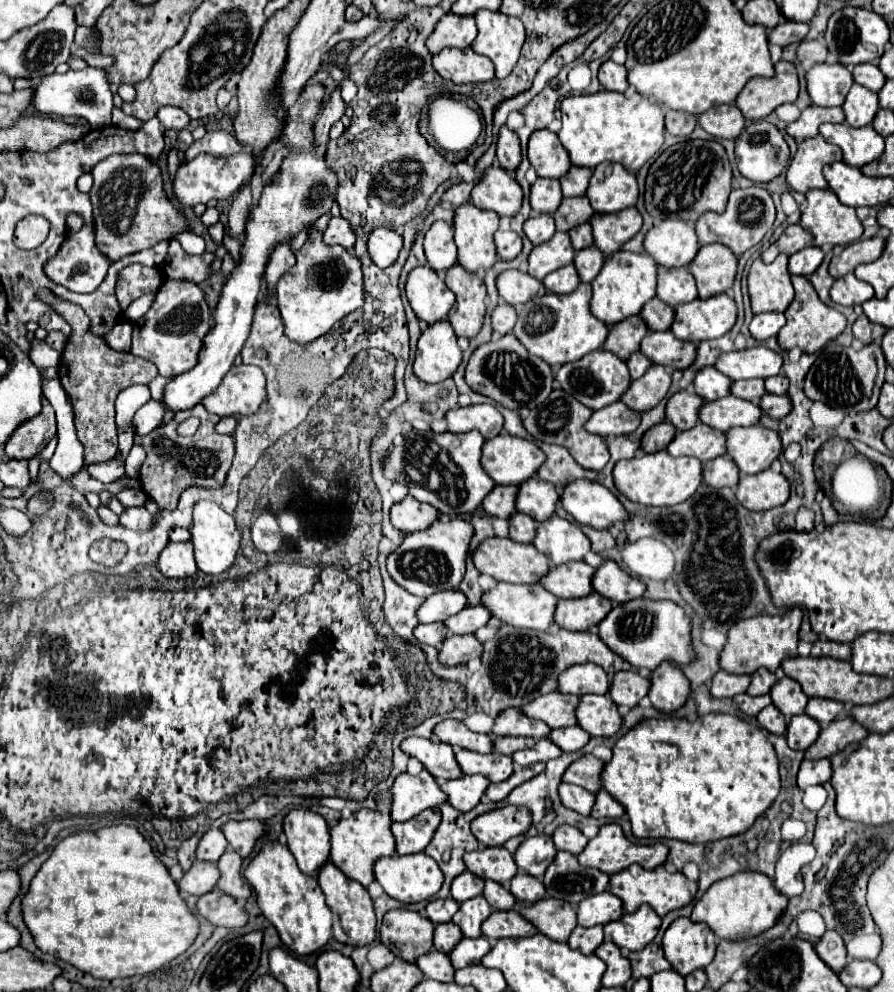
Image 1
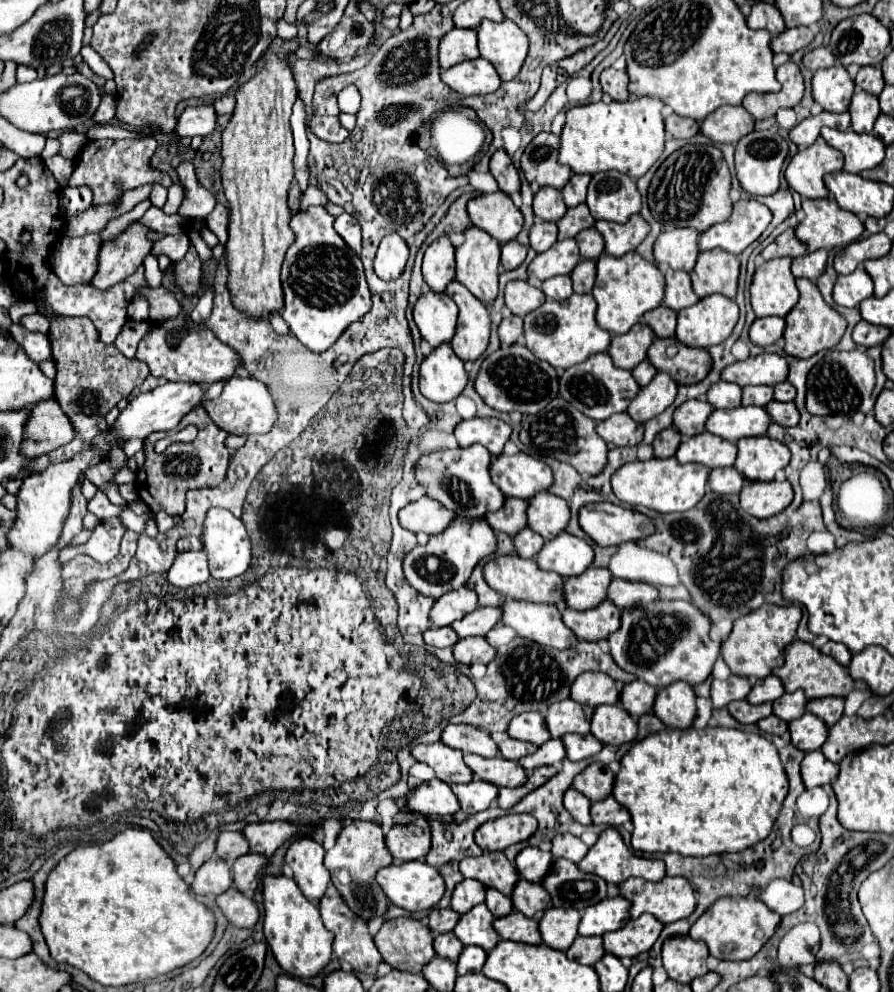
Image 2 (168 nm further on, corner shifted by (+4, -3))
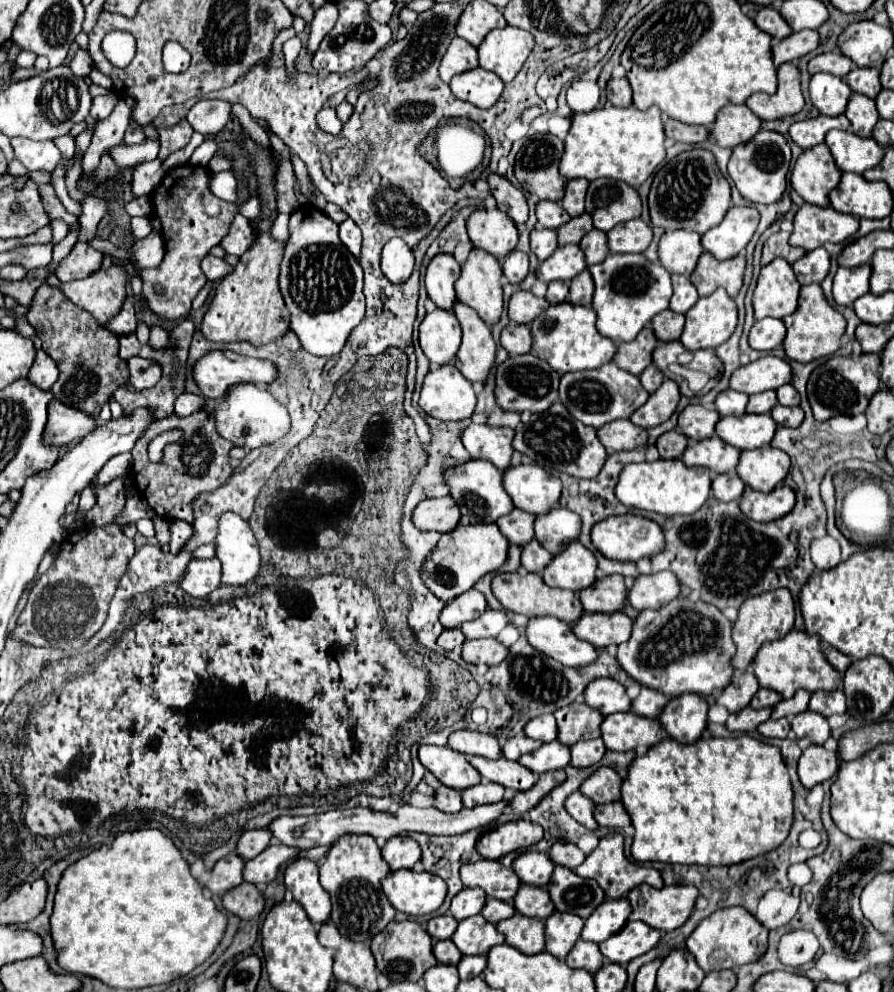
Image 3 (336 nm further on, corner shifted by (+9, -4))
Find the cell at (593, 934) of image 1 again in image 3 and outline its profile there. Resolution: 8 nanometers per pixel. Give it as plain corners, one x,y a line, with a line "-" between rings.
579,940
575,948
569,952
565,962
571,968
583,968
583,970
589,970
589,974
595,974
603,966
605,960
597,944
587,944
585,940

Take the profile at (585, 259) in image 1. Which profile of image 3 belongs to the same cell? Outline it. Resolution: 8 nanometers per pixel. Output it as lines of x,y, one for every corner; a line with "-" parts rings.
583,270
579,276
575,276
575,280
571,280
569,302
579,306
591,306
591,298
593,298
593,280
589,270

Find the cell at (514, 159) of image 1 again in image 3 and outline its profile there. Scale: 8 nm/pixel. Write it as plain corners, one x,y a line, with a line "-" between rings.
491,174
487,178
487,182
489,182
493,198
497,200
497,208
501,212
505,212
517,226
525,224
529,208
527,208
527,200
525,200
523,192
517,190
507,178
497,176
497,174

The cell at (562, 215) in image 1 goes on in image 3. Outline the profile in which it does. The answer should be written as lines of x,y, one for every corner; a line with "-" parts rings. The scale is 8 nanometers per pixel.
585,212
573,220
569,220
565,226
557,228
557,236
559,236
559,246
565,246
565,244
579,244
581,238
593,230
593,222
591,222
591,216

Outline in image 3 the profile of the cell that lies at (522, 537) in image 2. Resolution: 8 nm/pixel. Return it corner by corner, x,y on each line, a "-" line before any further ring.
531,540
529,544
523,546
523,554
521,554
521,564
527,572
535,572
535,574
541,574
547,564
553,560
553,556
537,542
537,540

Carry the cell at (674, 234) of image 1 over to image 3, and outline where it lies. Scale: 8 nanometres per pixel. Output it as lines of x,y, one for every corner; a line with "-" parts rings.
691,230
665,232
659,242
659,262
671,274
691,276
701,254
701,236

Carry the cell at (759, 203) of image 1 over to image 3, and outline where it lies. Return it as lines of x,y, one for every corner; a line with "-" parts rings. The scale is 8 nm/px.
733,206
723,222
703,234
701,244
719,260
737,256
749,244
759,224
759,212
751,206

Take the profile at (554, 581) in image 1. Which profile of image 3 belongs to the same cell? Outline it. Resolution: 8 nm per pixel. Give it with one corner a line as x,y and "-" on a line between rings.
621,574
603,576
595,582
595,588
579,594
585,612
619,612
627,604
627,586

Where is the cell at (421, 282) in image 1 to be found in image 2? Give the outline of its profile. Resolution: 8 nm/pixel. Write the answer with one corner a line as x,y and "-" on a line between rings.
436,291
422,293
414,305
412,315
422,337
432,347
450,341
456,331
458,307
446,293
436,293

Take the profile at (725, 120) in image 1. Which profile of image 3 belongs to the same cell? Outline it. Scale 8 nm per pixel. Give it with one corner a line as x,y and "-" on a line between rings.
743,104
743,106
727,106
719,112
715,124
711,126
711,138
717,140
719,146
735,148
751,140
761,130
761,120

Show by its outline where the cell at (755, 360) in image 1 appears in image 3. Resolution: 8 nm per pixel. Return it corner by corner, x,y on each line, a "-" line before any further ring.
763,356
747,366
741,366
731,376
731,388
745,394
759,394
765,390
777,390
791,382
791,366
777,356

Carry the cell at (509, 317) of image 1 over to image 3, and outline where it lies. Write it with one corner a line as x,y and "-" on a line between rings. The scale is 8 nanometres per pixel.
511,322
501,332
501,344
509,354
529,354
533,346
533,336
531,336
529,326

